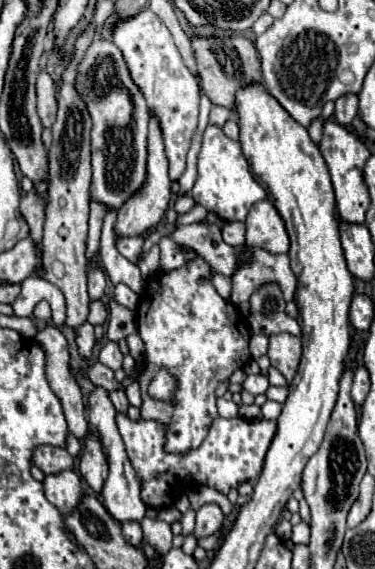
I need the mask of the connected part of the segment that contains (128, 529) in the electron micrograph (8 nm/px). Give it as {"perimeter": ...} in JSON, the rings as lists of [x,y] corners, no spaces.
{"perimeter":[[[124,521],[120,527],[122,527],[124,539],[130,545],[136,545],[138,547],[142,543],[142,529],[140,529],[140,523],[138,521]]]}

